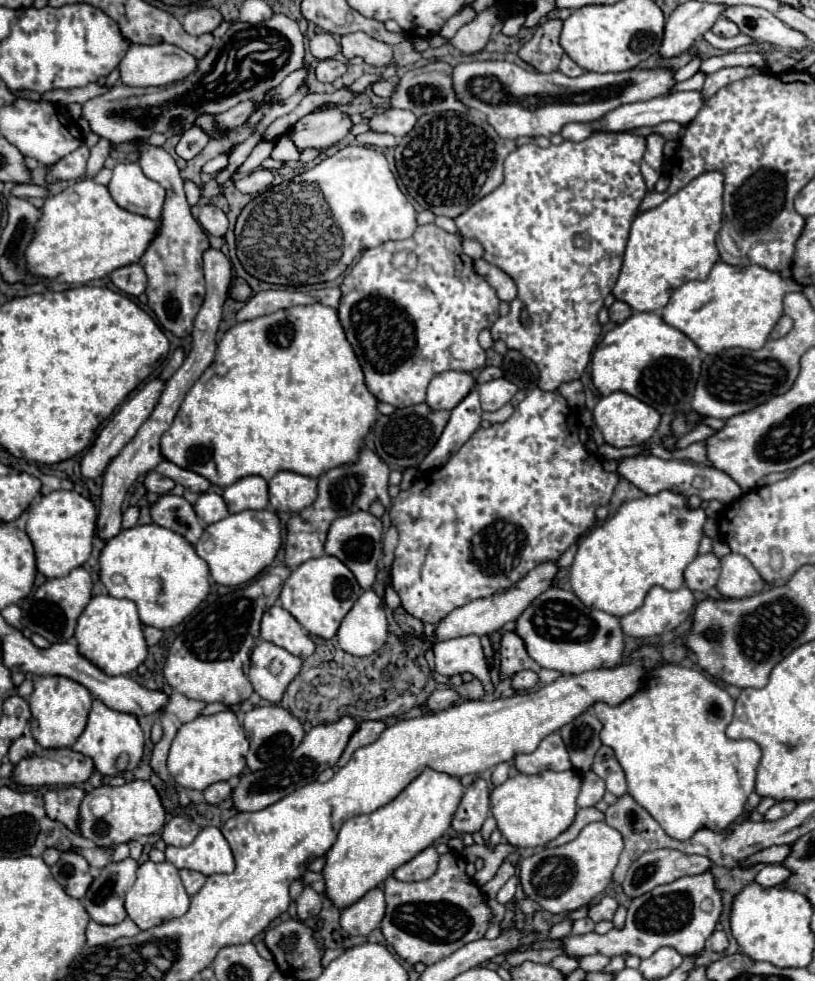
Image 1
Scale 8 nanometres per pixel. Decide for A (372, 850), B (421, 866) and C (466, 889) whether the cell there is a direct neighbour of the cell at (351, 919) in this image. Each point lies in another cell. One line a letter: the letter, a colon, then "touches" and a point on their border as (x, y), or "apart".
A: touches (361, 897)
B: apart
C: touches (385, 906)

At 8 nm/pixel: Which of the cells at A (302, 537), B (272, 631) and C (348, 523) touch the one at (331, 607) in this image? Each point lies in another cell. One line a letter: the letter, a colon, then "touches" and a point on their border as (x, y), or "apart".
A: touches (307, 560)
B: touches (293, 617)
C: touches (347, 568)

